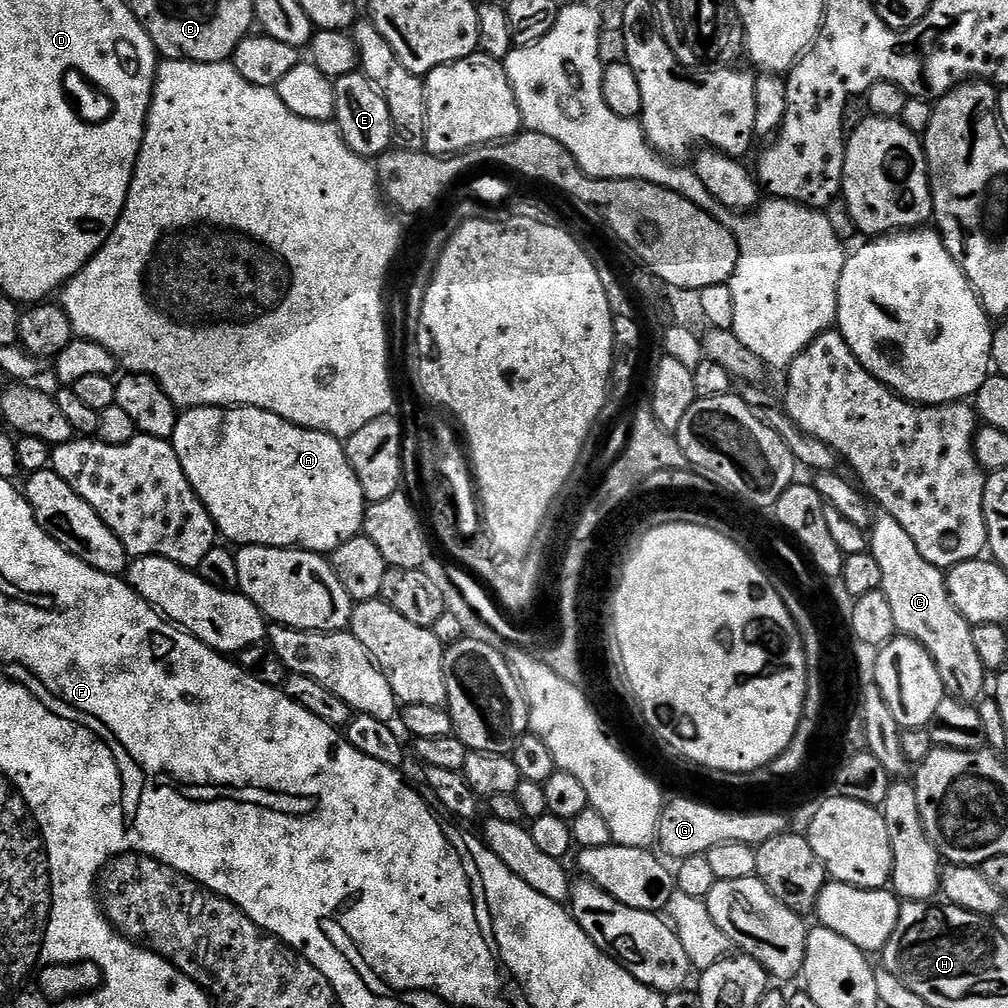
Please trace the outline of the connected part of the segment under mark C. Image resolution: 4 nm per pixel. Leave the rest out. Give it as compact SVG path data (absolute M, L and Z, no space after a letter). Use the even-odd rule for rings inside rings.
M880 510L872 517L872 545L870 551L878 567L882 569L882 586L880 591L886 594L890 601L890 607L894 614L894 626L901 636L909 636L911 640L917 640L925 650L934 658L934 666L938 666L938 674L942 674L944 691L956 700L976 702L985 695L984 676L986 669L982 658L978 658L978 646L974 646L973 625L969 624L964 615L954 606L954 602L948 597L948 581L945 573L938 566L926 562L922 554L918 554L918 546L914 546L914 538L902 530L902 522L897 522L890 513Z

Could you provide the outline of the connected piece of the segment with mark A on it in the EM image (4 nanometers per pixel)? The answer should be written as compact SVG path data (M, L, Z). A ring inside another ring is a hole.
M186 408L176 417L176 426L171 439L174 450L178 454L178 462L182 462L182 470L190 482L190 486L198 494L198 498L206 506L206 510L216 523L217 533L224 536L236 546L266 546L267 548L299 548L305 552L319 552L331 554L342 542L361 535L364 527L364 510L366 501L362 494L362 486L354 474L354 470L348 461L348 455L344 453L344 444L336 437L325 432L315 432L302 426L294 426L278 414L270 414L266 410L257 408Z

